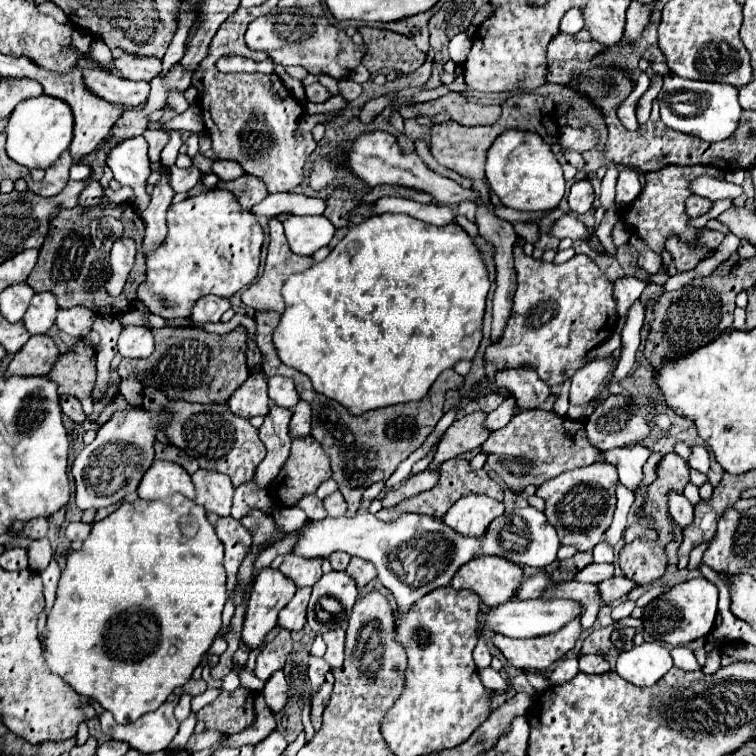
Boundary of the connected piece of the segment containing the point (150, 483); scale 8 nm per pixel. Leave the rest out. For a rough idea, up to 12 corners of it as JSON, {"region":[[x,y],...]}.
{"region":[[154,460],[138,486],[142,500],[196,496],[180,464]]}

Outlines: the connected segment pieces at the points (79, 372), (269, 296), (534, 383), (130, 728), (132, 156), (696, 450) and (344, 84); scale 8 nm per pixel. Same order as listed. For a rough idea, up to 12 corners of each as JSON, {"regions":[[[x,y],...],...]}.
{"regions":[[[78,342],[48,378],[92,414],[96,352]],[[268,218],[264,274],[242,292],[254,310],[286,308],[280,294],[288,276],[314,264],[290,250],[284,226]],[[528,367],[496,372],[476,388],[510,388],[516,404],[534,410],[550,388]],[[172,702],[118,724],[108,710],[104,734],[140,752],[166,750],[178,732]],[[124,140],[110,152],[108,166],[120,184],[134,190],[142,212],[150,200],[152,172],[148,142]],[[694,446],[688,464],[698,472],[710,470],[710,454]],[[348,76],[338,80],[338,88],[346,100],[358,98],[360,84]]]}

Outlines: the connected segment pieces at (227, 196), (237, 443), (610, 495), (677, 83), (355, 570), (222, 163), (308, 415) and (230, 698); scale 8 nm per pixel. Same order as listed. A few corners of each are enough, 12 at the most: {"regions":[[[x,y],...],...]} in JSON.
{"regions":[[[228,190],[168,208],[138,298],[190,316],[260,264],[262,226]],[[146,386],[144,408],[168,408],[168,440],[200,468],[250,482],[266,454],[228,404],[168,400]],[[616,466],[562,472],[538,486],[560,542],[584,552],[616,510]],[[664,76],[668,128],[720,142],[742,112],[732,84]],[[358,556],[350,558],[346,574],[358,588],[376,578],[372,562]],[[214,160],[212,172],[220,180],[244,176],[234,160]],[[300,400],[290,420],[292,436],[310,434],[312,408]],[[238,688],[196,712],[208,730],[242,732],[256,720],[256,692]]]}

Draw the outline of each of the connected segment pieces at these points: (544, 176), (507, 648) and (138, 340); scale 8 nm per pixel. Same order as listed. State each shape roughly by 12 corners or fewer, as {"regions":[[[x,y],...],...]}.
{"regions":[[[504,130],[486,180],[514,210],[550,210],[562,166],[536,132]],[[582,626],[538,638],[496,634],[506,660],[520,670],[546,670],[574,648]],[[124,326],[118,352],[124,358],[146,358],[154,336],[144,326]]]}

